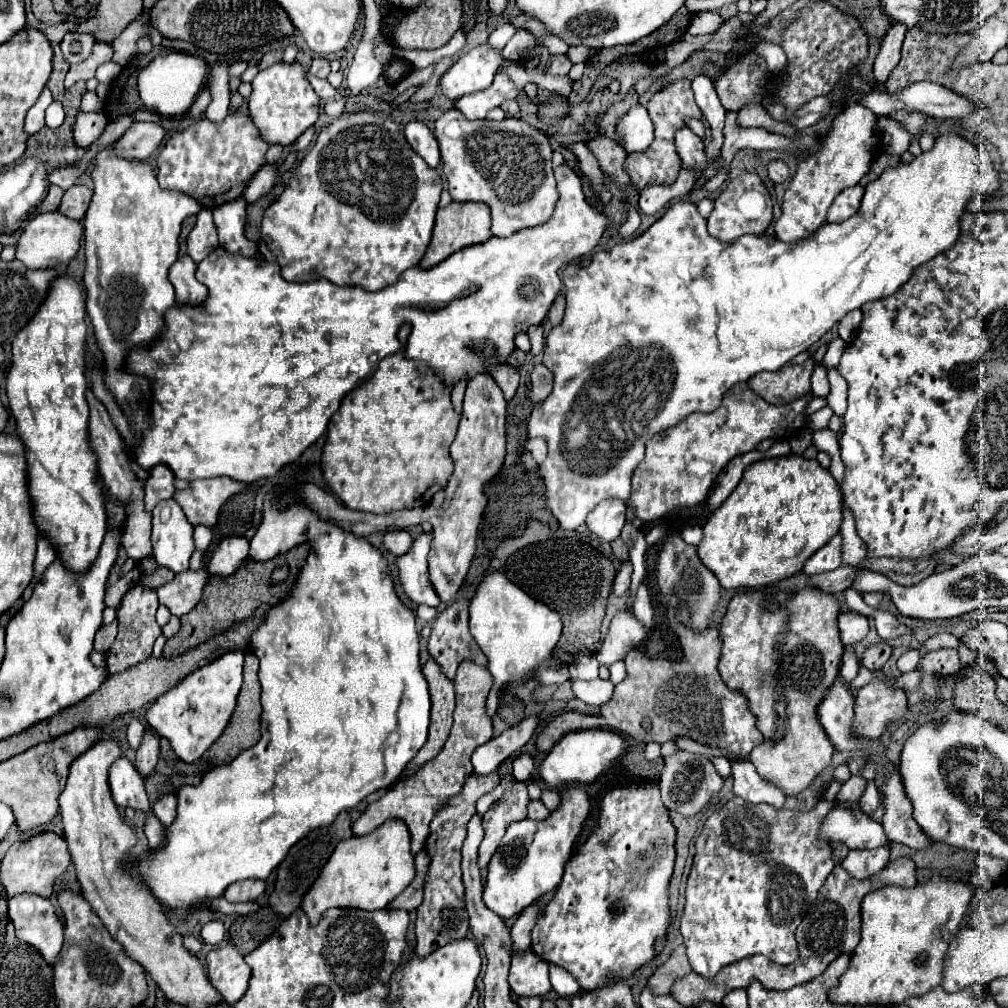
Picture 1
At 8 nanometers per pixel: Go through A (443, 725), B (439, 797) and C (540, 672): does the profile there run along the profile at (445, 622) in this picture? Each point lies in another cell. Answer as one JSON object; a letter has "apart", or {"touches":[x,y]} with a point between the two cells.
{"A":{"touches":[440,667]},"B":{"touches":[470,661]},"C":{"touches":[474,637]}}

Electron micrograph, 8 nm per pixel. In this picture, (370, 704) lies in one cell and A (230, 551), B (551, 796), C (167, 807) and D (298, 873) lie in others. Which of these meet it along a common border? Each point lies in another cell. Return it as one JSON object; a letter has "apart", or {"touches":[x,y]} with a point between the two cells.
{"A":{"touches":[249,548]},"B":"apart","C":{"touches":[175,811]},"D":{"touches":[308,834]}}

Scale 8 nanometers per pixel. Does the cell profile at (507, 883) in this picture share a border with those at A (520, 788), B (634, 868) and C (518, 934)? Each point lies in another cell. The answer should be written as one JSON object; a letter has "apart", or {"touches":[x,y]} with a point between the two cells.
{"A":{"touches":[502,838]},"B":{"touches":[563,869]},"C":{"touches":[525,909]}}

